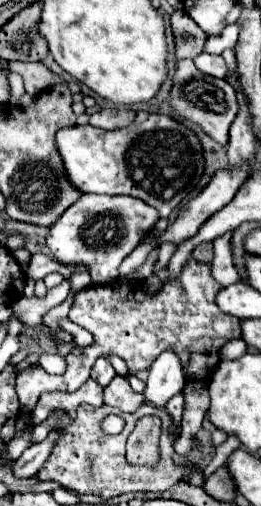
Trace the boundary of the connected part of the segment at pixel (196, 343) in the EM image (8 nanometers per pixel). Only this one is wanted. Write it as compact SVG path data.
M195 258L187 260L187 264L183 266L183 272L179 278L175 280L167 280L163 284L163 288L159 292L149 292L147 284L141 280L115 280L109 286L89 286L81 292L75 294L75 300L71 304L69 310L69 320L79 324L81 328L85 328L87 332L93 334L95 344L81 348L81 346L74 345L71 352L65 356L67 362L67 370L61 376L53 376L47 374L41 366L35 368L27 368L17 376L17 396L19 396L19 406L23 412L31 412L37 404L37 398L43 392L75 392L77 388L83 386L83 382L90 378L91 368L93 368L94 361L101 356L101 354L119 354L129 372L141 372L147 370L151 366L151 362L155 362L155 358L165 352L165 350L173 350L183 366L183 374L187 380L209 380L211 374L215 372L217 364L221 362L221 348L231 340L231 338L241 338L241 320L225 314L223 310L219 310L217 302L215 302L215 294L219 294L221 286L219 282L215 282L211 278L211 262L199 262Z

